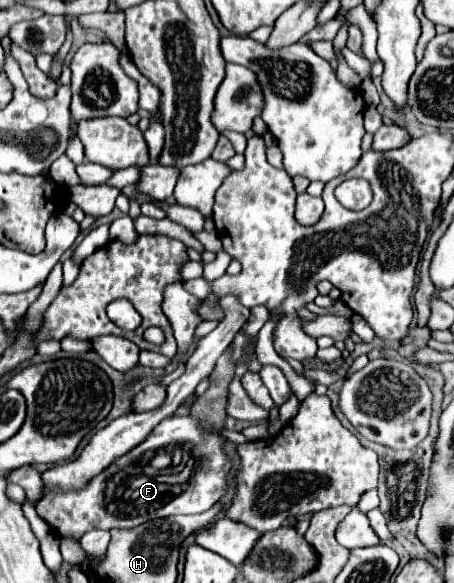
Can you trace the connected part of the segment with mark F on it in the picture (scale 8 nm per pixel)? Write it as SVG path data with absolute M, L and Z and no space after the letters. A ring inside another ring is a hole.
M167 417L165 421L161 421L151 433L149 437L139 443L137 447L133 447L129 453L125 453L123 457L119 457L117 461L113 461L105 471L101 471L97 477L93 477L83 489L79 491L65 491L65 493L47 493L43 495L43 499L35 505L39 517L43 517L59 535L69 535L79 539L83 533L91 531L91 529L131 529L137 527L145 521L157 519L157 517L169 517L169 515L195 515L195 513L203 513L209 507L213 507L213 503L217 503L217 499L223 495L225 491L225 481L231 469L231 461L229 457L221 451L221 435L219 433L211 433L211 431L203 431L197 427L197 423L191 417ZM165 453L169 457L167 465L155 463L157 455Z

